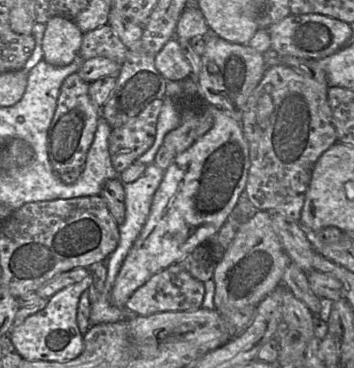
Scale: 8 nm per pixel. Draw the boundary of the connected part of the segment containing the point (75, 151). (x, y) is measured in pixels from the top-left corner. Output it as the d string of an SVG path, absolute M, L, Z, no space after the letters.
M78 73L69 75L60 87L56 109L47 131L46 144L50 165L57 174L82 168L93 141L100 119L100 109L92 102L88 88L89 84Z

